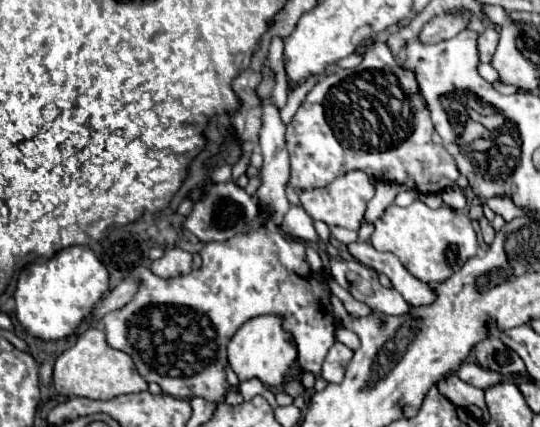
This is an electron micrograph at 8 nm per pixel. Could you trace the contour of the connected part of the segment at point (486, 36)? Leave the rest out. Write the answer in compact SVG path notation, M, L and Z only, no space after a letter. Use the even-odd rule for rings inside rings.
M485 27L485 31L479 35L479 55L483 63L491 63L491 57L495 55L499 43L499 33L495 27Z

